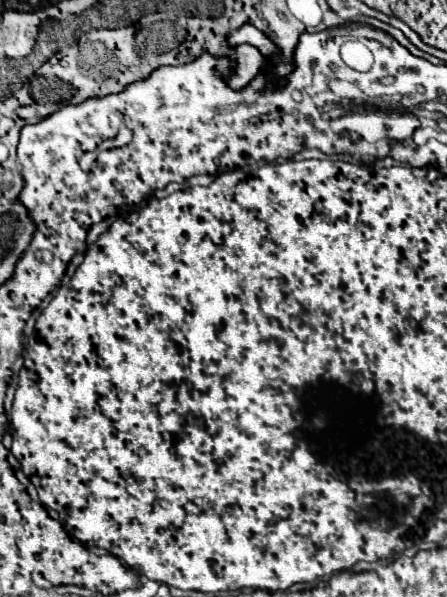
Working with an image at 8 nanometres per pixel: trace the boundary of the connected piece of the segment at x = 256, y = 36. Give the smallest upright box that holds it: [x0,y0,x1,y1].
[226,23,278,59]

